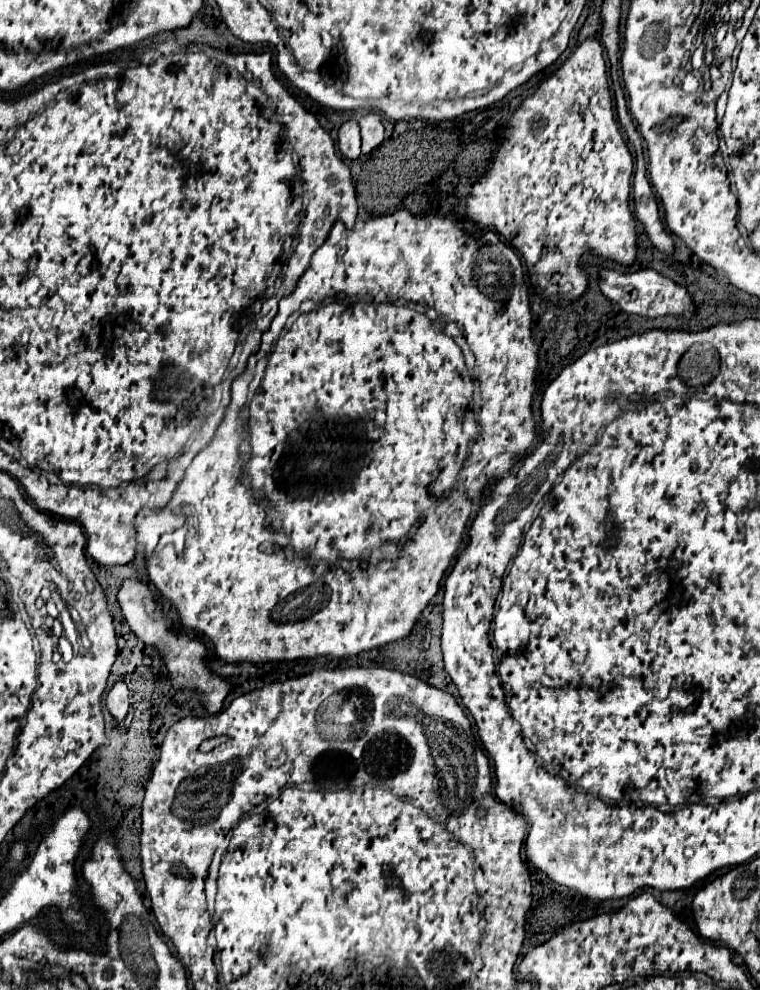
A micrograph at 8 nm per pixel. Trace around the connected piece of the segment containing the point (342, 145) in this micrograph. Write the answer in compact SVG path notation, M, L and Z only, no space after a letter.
M351 119L351 121L347 121L339 127L337 147L339 147L341 155L347 157L347 159L359 157L359 153L361 153L361 133L359 133L359 123L355 119Z

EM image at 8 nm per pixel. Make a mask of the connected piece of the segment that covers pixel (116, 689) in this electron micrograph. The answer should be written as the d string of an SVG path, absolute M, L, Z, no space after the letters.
M123 679L115 681L111 691L107 693L107 709L111 711L111 715L115 719L125 719L127 711L129 711L129 691L127 691L127 685L123 683Z

